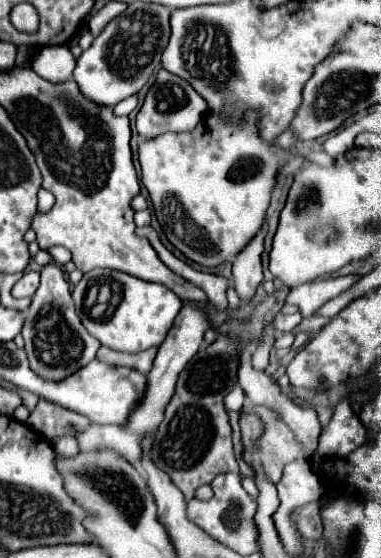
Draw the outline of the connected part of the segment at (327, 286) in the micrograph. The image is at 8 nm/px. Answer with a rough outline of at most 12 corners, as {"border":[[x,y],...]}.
{"border":[[344,277],[304,283],[288,291],[286,303],[312,317],[320,305],[360,279]]}

